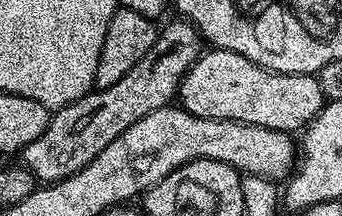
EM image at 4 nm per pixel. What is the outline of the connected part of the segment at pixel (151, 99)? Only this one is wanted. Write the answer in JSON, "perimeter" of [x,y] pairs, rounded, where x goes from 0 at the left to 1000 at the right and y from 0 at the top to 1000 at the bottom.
{"perimeter":[[[515,88],[500,97],[485,130],[474,125],[462,144],[453,213],[442,213],[442,231],[430,231],[430,250],[418,250],[418,269],[406,269],[406,287],[395,287],[395,306],[383,306],[383,324],[371,324],[371,343],[360,343],[360,361],[348,361],[348,380],[336,380],[336,398],[263,417],[243,454],[164,505],[152,523],[143,593],[126,602],[126,620],[114,620],[114,639],[102,639],[102,657],[91,657],[76,685],[61,690],[58,755],[111,843],[181,833],[243,787],[243,769],[254,769],[301,694],[313,694],[313,676],[325,676],[325,657],[336,657],[336,639],[348,639],[348,620],[360,620],[360,602],[371,602],[371,583],[395,583],[395,565],[406,565],[406,546],[468,500],[497,495],[509,477],[529,403],[529,366],[594,236],[588,153],[550,93]]]}

